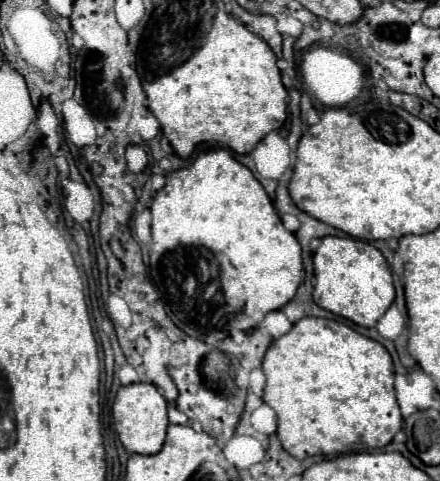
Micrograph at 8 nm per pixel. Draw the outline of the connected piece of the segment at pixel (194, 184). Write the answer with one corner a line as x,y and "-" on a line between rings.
224,148
202,152
190,166
170,172
166,186
156,192
150,204
150,214
152,244
148,276
166,310
186,326
198,328
198,332
254,328
268,312
280,310
292,300
304,278
296,236
284,228
270,196
254,174

